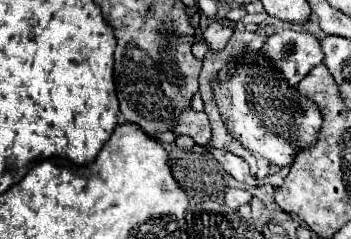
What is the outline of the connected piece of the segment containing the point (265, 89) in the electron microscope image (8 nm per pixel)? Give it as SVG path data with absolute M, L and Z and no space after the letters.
M245 53L233 61L229 71L211 81L215 103L223 117L223 123L233 139L245 149L265 157L273 167L291 167L297 153L317 143L323 123L321 111L315 101L297 91L297 85L289 85L279 69L271 65L271 59L257 53Z

